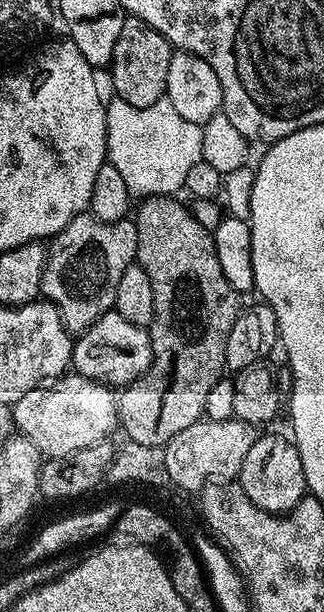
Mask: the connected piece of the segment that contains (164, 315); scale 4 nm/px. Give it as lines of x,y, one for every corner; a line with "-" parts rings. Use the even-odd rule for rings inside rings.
147,196
138,203
133,214
137,228
137,264
145,268
149,284
153,284
153,320
149,327
153,360
151,366
135,382
122,387
118,395
119,426
130,441
163,448
177,432
184,431
204,417
209,392
224,377
225,340
241,309
240,291
234,290
221,272
212,231
207,230
175,196

